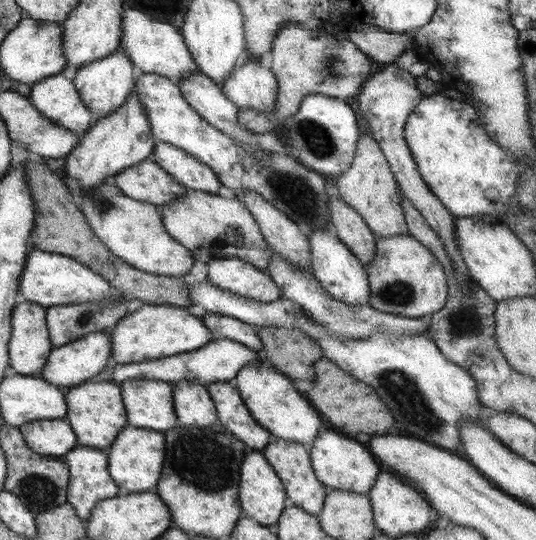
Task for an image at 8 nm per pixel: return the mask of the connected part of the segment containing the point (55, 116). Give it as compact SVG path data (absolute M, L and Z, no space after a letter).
M61 73L31 84L29 99L47 118L75 134L82 136L93 125L94 116L77 87Z

